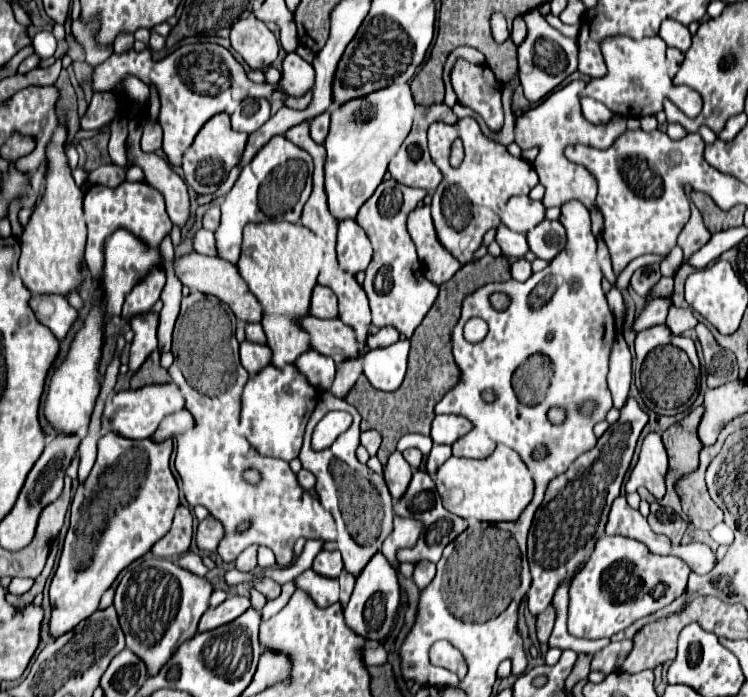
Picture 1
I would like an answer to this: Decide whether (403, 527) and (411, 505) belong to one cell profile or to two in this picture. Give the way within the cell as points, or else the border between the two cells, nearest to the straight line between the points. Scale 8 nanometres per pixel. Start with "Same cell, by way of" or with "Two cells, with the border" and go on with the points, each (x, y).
Two cells, with the border (396, 515), (421, 520), (425, 526), (424, 533), (421, 535), (416, 546), (398, 552), (398, 560), (401, 563)

